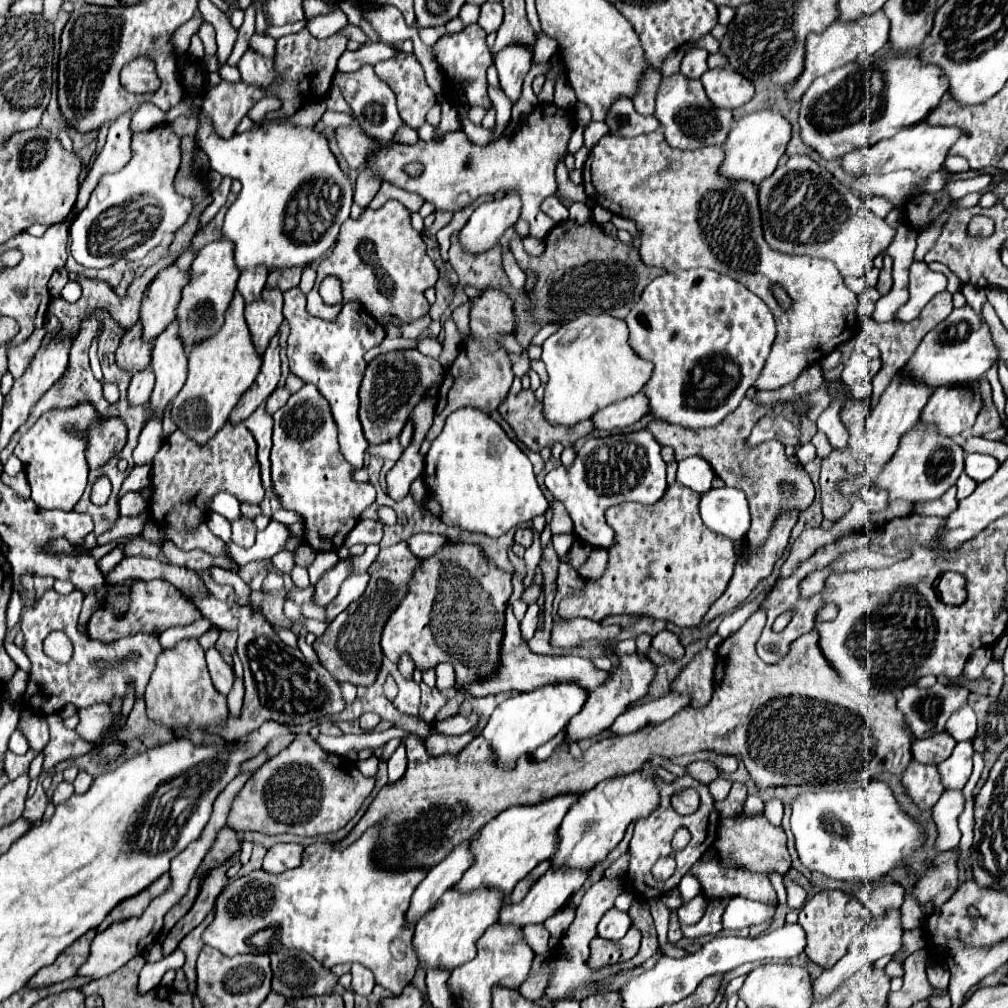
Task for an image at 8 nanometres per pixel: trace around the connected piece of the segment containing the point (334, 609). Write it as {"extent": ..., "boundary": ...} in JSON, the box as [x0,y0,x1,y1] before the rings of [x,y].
{"extent":[325,574,369,620],"boundary":[[[351,574],[343,586],[341,586],[341,592],[337,594],[335,600],[331,600],[325,608],[325,616],[327,620],[333,620],[337,618],[339,612],[343,612],[353,600],[357,600],[363,592],[365,592],[365,586],[367,586],[367,580],[369,580],[369,574]]]}

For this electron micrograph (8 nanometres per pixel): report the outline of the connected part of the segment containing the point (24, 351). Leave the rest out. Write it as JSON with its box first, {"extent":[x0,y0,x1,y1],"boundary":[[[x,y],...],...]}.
{"extent":[9,330,45,378],"boundary":[[[35,330],[23,344],[15,346],[15,348],[9,348],[9,372],[13,374],[13,378],[19,378],[25,368],[31,364],[35,352],[39,350],[41,346],[41,340],[45,336],[45,330]]]}

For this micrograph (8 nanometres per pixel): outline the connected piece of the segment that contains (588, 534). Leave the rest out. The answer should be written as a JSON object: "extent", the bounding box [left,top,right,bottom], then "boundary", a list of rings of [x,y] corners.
{"extent":[545,430,667,548],"boundary":[[[647,430],[591,438],[577,452],[577,458],[569,470],[565,466],[559,466],[545,476],[545,486],[559,502],[565,504],[575,526],[573,530],[577,536],[581,536],[581,540],[593,546],[609,548],[609,544],[613,544],[613,530],[603,516],[609,506],[627,500],[655,504],[665,494],[667,482],[661,446]]]}

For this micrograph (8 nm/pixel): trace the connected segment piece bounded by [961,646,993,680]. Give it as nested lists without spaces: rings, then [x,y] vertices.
[[[981,646],[981,648],[977,648],[977,650],[973,652],[973,656],[969,658],[969,662],[967,662],[967,666],[965,666],[965,670],[963,670],[961,676],[963,676],[963,678],[969,678],[969,680],[981,678],[983,670],[985,670],[987,664],[991,662],[991,658],[993,658],[991,646]]]

